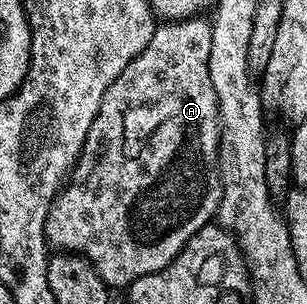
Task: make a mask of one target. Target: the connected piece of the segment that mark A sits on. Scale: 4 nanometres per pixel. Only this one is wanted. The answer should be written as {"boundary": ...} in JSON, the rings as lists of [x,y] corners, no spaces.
{"boundary":[[[193,17],[164,21],[157,26],[155,33],[150,37],[150,45],[118,73],[114,85],[106,89],[102,97],[102,105],[98,105],[98,113],[94,117],[94,125],[86,133],[84,147],[80,151],[80,160],[72,168],[70,178],[60,188],[59,195],[50,205],[50,213],[46,217],[44,235],[48,238],[49,248],[60,253],[83,255],[96,267],[96,272],[109,288],[127,288],[128,284],[138,281],[138,277],[146,277],[150,273],[158,273],[180,255],[190,237],[198,233],[198,229],[209,226],[217,218],[222,201],[222,177],[220,176],[220,114],[218,101],[214,93],[214,85],[210,85],[210,37],[212,25],[207,18]]]}

